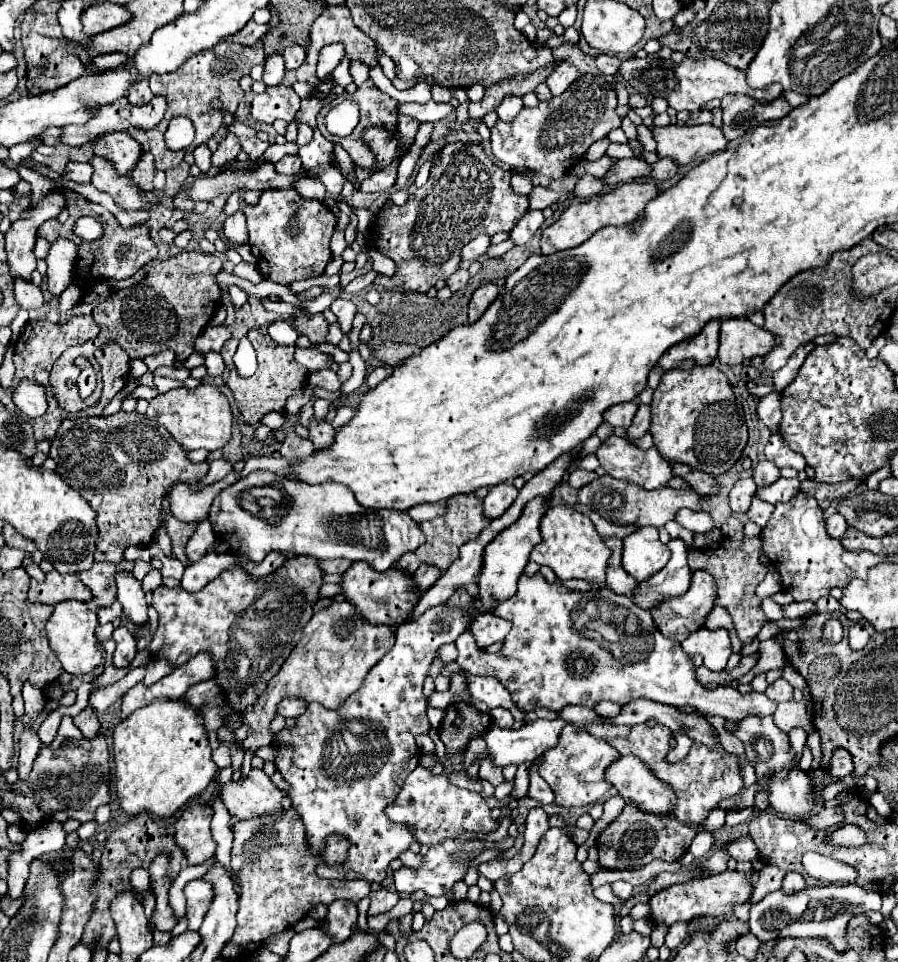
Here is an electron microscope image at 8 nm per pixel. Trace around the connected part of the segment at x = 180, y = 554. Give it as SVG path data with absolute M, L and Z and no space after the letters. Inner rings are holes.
M174 516L166 518L166 528L168 528L168 534L172 538L172 550L174 550L174 556L182 562L182 564L188 564L186 560L186 542L190 538L190 534L194 532L196 528L196 522L182 522L182 520L176 520Z

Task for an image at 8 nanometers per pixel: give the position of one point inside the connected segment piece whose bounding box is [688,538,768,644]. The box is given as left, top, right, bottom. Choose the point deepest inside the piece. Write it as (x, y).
(733, 564)

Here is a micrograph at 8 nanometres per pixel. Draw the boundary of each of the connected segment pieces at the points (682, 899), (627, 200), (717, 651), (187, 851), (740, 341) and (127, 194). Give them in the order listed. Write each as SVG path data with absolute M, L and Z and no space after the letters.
M720 872L710 878L696 878L686 884L670 886L650 898L650 922L670 926L678 920L690 920L694 916L722 916L730 914L734 906L746 902L752 892L752 880L742 872Z
M628 182L628 184L620 184L620 186L612 188L610 192L602 194L602 196L596 196L592 200L570 204L554 224L550 224L542 230L542 238L540 238L542 254L554 254L554 252L560 252L560 250L574 248L574 246L582 244L584 240L588 240L596 230L600 230L604 226L630 224L632 220L636 220L642 214L648 200L652 200L658 192L660 190L650 182L644 182L644 184Z
M700 628L682 642L682 648L690 656L700 654L704 658L704 666L710 670L722 670L732 654L728 632L722 628L720 630Z
M190 806L174 822L174 840L182 848L188 864L204 864L214 856L216 842L210 834L212 808L210 806Z
M748 318L722 320L720 324L720 350L718 360L728 366L742 364L752 356L764 356L774 348L776 336Z
M94 156L90 160L90 164L94 166L94 174L92 174L92 184L110 194L114 198L114 202L124 208L124 210L144 210L148 204L154 202L154 194L146 194L140 196L138 186L134 186L134 182L130 180L130 176L118 176L116 170L112 168L112 164L106 158Z

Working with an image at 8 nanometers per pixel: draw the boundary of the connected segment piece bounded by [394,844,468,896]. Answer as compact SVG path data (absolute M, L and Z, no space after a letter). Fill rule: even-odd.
M436 844L436 846L430 846L420 870L412 870L412 868L396 870L394 872L394 884L396 884L398 892L406 892L406 894L412 894L414 890L424 890L428 896L444 896L444 894L448 894L448 890L452 888L452 884L456 880L464 878L466 870L468 870L468 862L452 860L450 854L446 850L442 850L440 844Z

